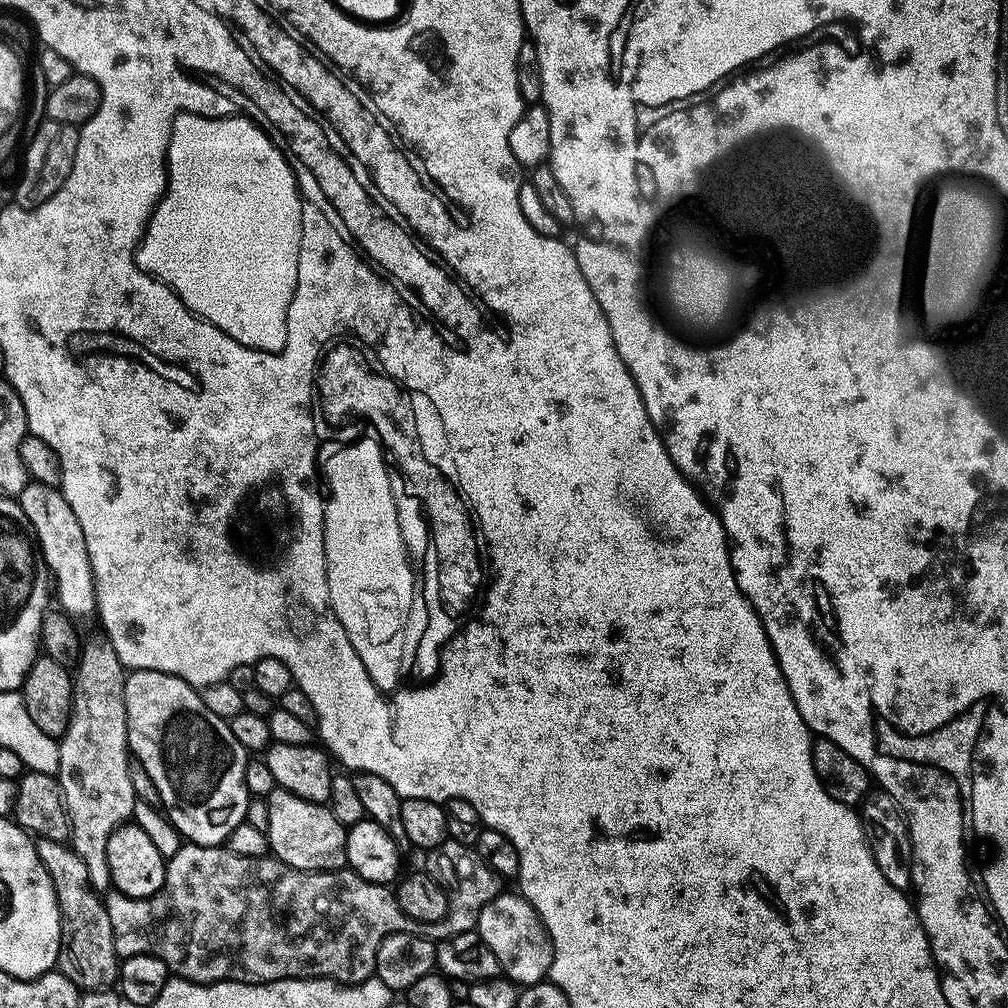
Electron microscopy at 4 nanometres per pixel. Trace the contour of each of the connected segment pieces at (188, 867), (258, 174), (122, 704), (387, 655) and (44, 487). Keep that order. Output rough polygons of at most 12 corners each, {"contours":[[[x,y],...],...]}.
{"contours":[[[181,843],[117,957],[191,984],[373,979],[390,934],[473,931],[505,891],[475,847],[427,853],[448,913],[342,867]],[[180,112],[136,264],[286,346],[305,201],[240,114]],[[85,635],[58,779],[92,887],[132,820],[126,669]],[[378,448],[327,463],[328,604],[385,694],[410,678],[422,530]],[[30,482],[18,499],[69,614],[95,613],[86,537],[70,502]]]}

